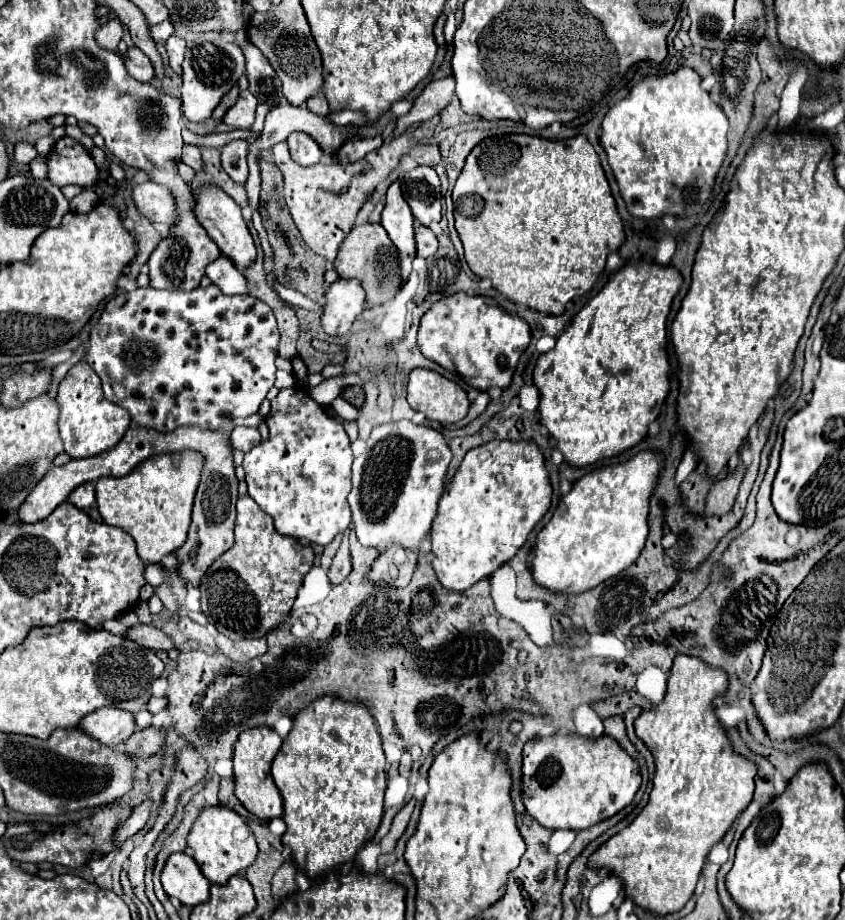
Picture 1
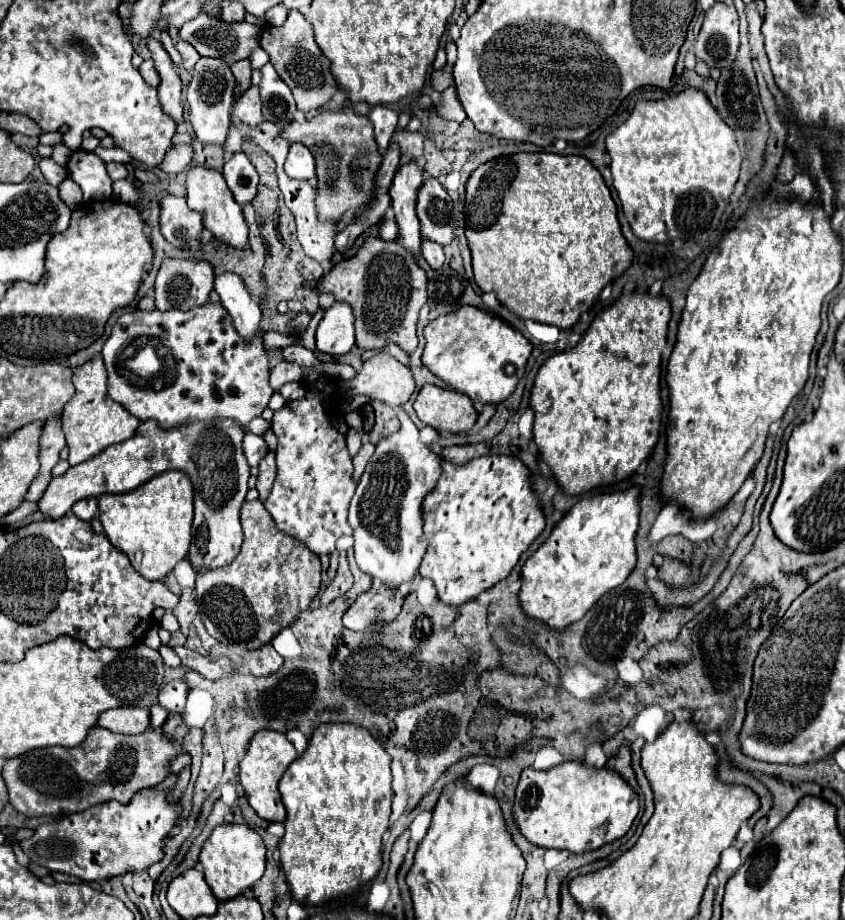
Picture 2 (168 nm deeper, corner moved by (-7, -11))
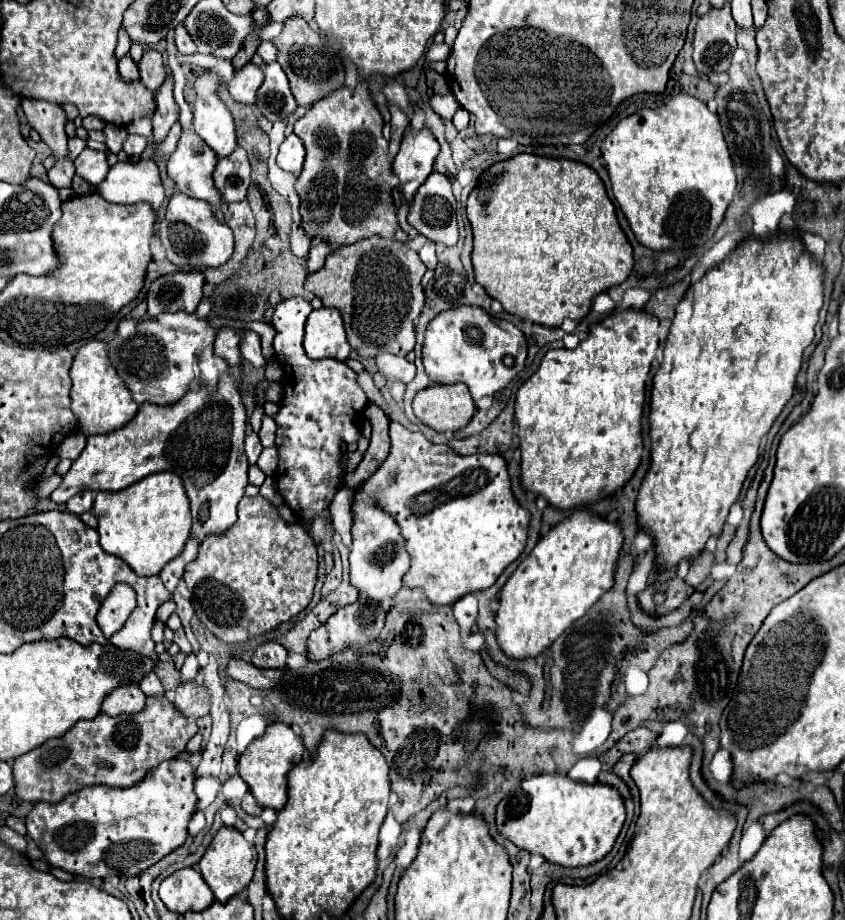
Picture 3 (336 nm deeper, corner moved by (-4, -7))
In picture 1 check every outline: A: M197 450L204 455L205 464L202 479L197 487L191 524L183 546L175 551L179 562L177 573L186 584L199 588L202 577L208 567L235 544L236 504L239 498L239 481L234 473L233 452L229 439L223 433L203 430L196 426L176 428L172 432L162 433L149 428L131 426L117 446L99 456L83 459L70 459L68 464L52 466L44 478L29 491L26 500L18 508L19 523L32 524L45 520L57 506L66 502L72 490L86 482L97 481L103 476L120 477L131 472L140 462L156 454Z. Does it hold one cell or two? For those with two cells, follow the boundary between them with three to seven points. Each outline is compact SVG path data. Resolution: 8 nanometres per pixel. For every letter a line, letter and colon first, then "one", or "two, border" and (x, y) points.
A: one

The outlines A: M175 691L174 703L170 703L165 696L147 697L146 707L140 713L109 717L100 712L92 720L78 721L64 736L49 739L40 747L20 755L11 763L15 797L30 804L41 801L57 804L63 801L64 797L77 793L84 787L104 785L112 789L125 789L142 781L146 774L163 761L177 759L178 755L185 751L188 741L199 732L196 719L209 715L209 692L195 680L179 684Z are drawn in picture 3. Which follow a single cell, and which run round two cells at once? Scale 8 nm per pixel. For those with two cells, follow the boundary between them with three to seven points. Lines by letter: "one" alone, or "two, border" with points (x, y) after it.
A: two, border (173, 703), (173, 706), (183, 716), (195, 720)

